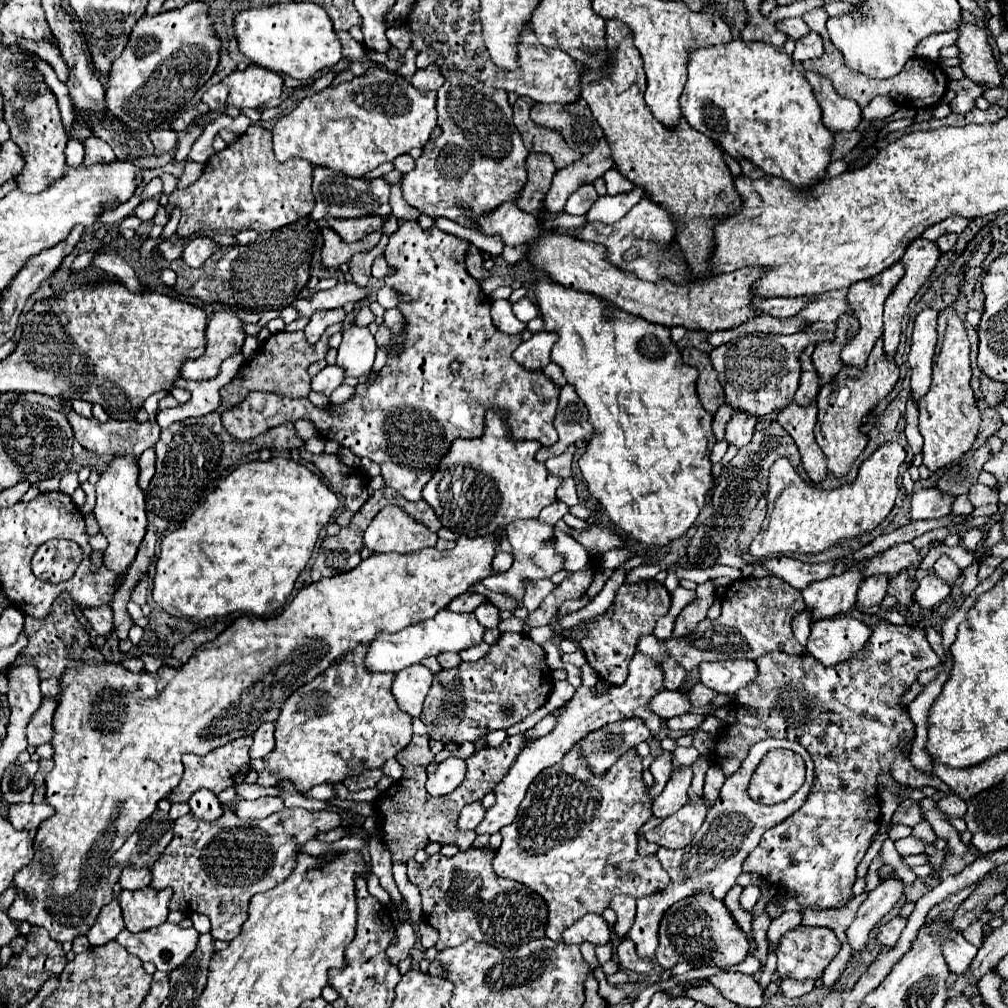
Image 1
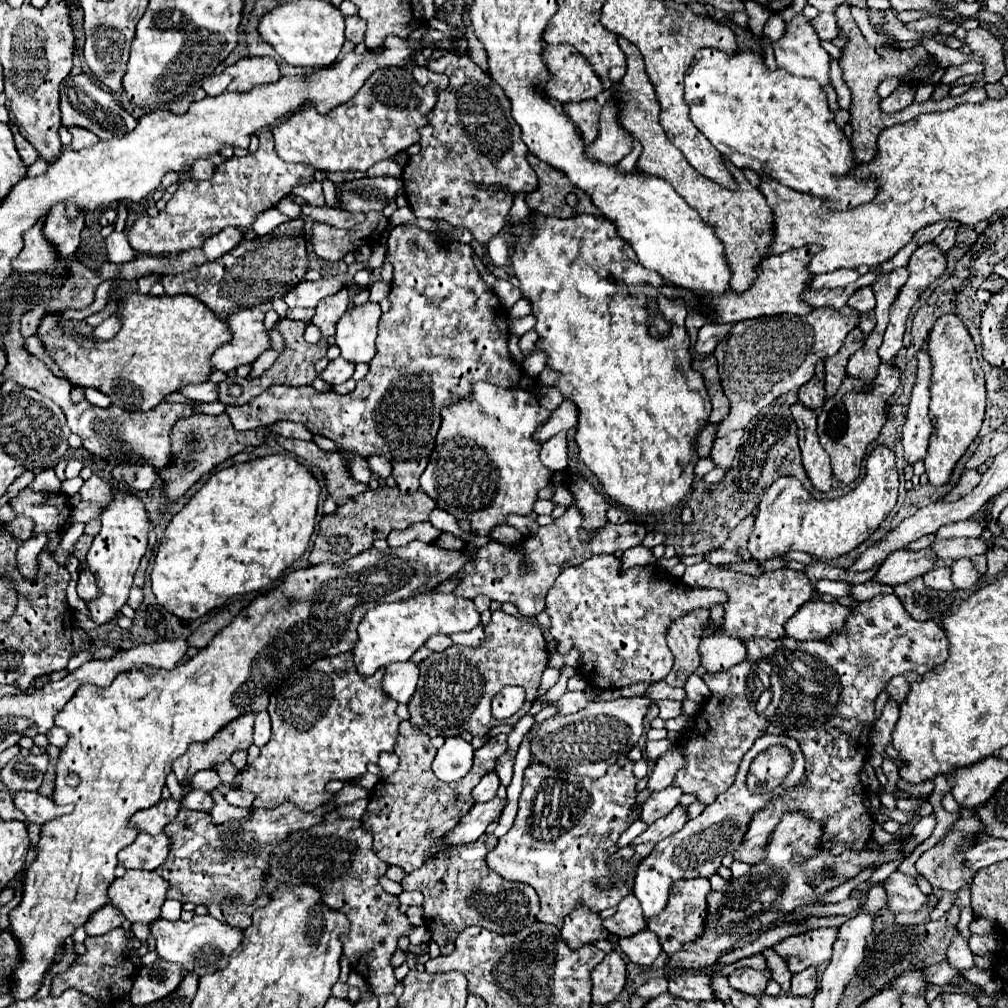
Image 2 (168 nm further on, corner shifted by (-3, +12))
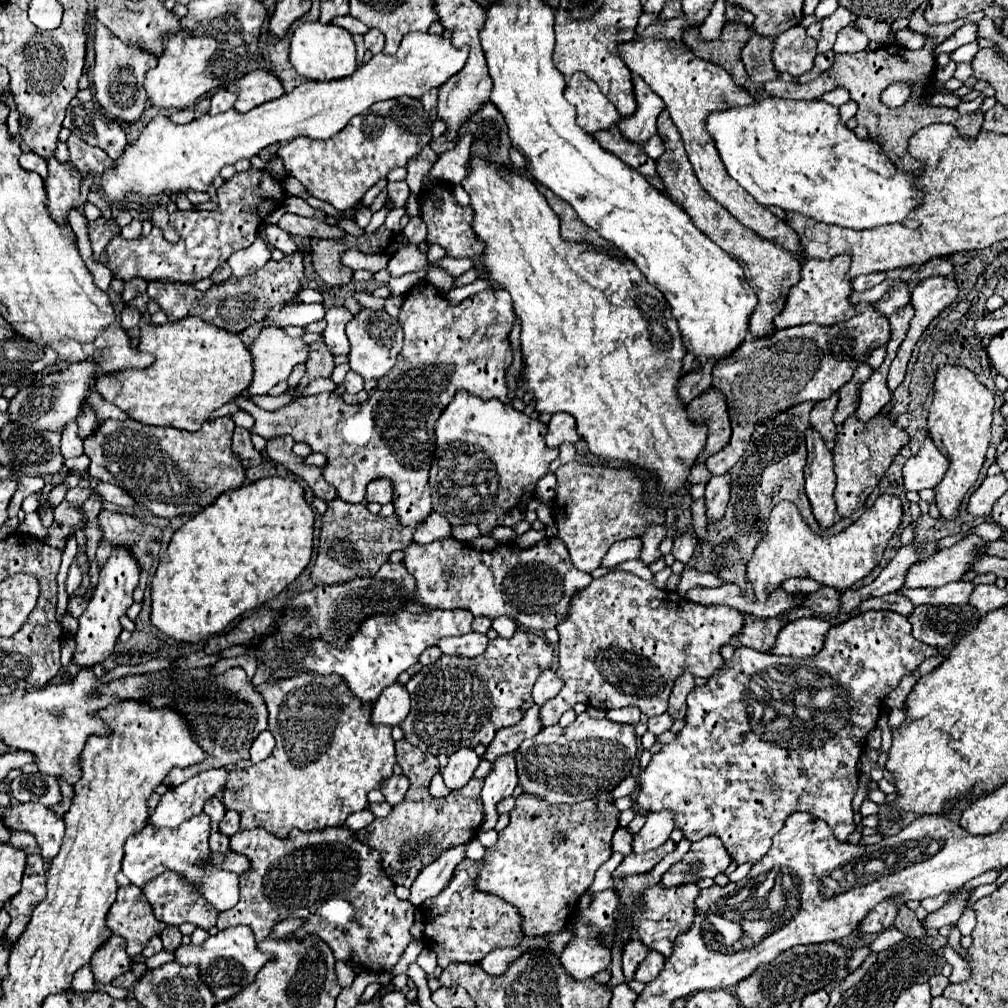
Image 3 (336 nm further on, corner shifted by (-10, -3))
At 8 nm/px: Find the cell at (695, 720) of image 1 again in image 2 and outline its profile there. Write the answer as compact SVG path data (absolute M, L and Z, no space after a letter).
M664 699L658 703L660 709L660 717L662 719L674 719L678 715L682 715L682 703L680 701L672 701L672 699Z

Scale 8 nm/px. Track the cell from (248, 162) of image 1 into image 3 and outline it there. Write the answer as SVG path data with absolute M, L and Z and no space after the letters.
M247 170L225 180L221 188L217 188L217 198L219 208L215 212L177 210L169 216L169 226L173 226L181 236L179 242L167 242L161 228L153 228L149 236L139 240L125 240L123 236L117 236L105 246L99 262L105 264L113 272L113 276L123 282L143 278L147 282L169 280L195 284L203 278L209 278L213 270L225 264L233 252L253 244L259 224L277 208L277 202L279 206L283 204L285 190L281 188L281 180L271 176L267 170Z

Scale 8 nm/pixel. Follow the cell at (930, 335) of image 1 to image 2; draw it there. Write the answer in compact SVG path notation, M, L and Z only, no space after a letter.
M926 345L916 353L916 361L918 361L918 373L916 373L916 383L910 397L910 409L902 431L902 447L906 453L906 463L916 463L918 459L924 459L928 437L932 433L932 423L928 417L932 357L928 355Z

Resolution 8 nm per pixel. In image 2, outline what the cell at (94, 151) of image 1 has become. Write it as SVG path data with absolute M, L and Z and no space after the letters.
M72 127L72 149L84 149L88 145L94 145L98 141L98 137L94 133L90 133L88 129L80 129L80 127Z

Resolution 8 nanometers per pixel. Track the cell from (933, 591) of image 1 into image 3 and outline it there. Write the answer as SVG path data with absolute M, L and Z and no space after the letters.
M949 582L941 588L899 588L899 594L907 596L915 606L919 604L967 604L971 592L975 590L973 582Z

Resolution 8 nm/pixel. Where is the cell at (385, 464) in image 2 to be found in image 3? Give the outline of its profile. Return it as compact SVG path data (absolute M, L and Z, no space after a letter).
M377 478L373 482L369 482L367 486L367 496L365 500L367 502L377 502L377 504L389 504L393 498L393 488L391 488L391 482L385 480L385 478Z

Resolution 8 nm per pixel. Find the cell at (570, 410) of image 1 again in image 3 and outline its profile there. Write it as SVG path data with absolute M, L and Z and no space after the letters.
M553 414L545 440L547 440L547 446L551 446L551 448L561 446L563 442L577 442L577 440L581 440L581 436L577 434L573 416L571 414Z

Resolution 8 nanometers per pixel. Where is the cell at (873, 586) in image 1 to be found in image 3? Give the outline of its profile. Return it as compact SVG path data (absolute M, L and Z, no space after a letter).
M969 534L959 540L955 546L937 550L929 560L917 562L909 568L905 576L907 588L927 588L927 586L945 586L949 582L961 580L965 572L969 572L983 552L987 540L977 534Z

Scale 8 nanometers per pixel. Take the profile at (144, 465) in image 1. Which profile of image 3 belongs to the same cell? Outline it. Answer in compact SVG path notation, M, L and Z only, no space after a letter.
M99 482L95 492L101 496L101 500L107 500L119 506L135 506L135 500L127 492L123 492L119 486L113 486L109 482Z

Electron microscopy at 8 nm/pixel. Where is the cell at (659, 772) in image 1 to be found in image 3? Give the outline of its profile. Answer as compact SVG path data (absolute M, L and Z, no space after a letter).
M617 828L613 834L613 840L611 840L613 852L621 852L623 856L631 854L631 838L633 838L633 834L629 834L625 828Z

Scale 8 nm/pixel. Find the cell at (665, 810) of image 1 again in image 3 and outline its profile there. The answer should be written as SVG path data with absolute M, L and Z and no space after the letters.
M661 810L647 814L645 826L633 836L633 852L643 854L649 850L659 848L663 842L669 840L669 834L673 832L673 812Z

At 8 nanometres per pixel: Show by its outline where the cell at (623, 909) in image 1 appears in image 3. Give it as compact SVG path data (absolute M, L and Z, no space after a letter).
M633 938L625 946L625 950L623 950L623 976L625 976L625 982L633 980L633 974L637 970L637 966L645 960L647 952L649 952L647 946L641 940L637 940L637 938Z

